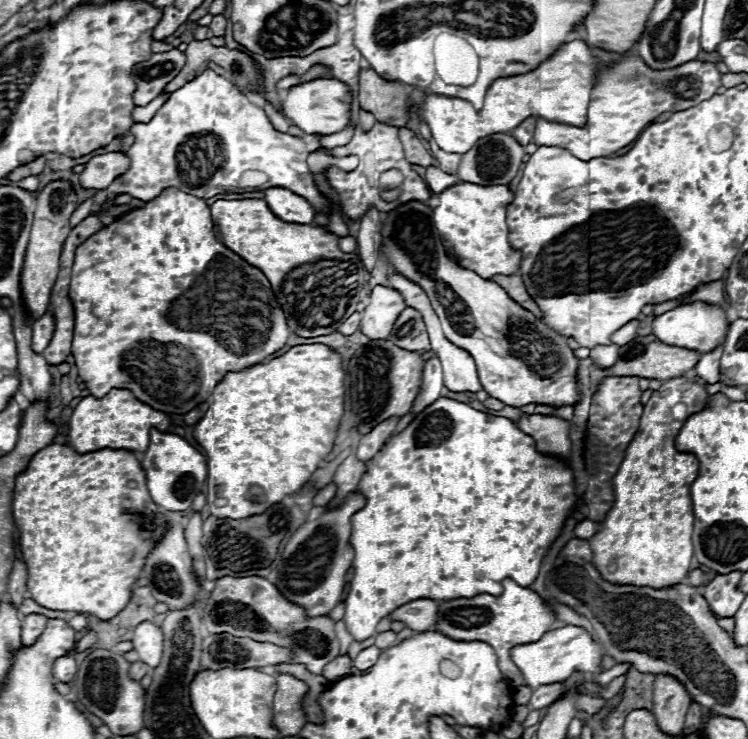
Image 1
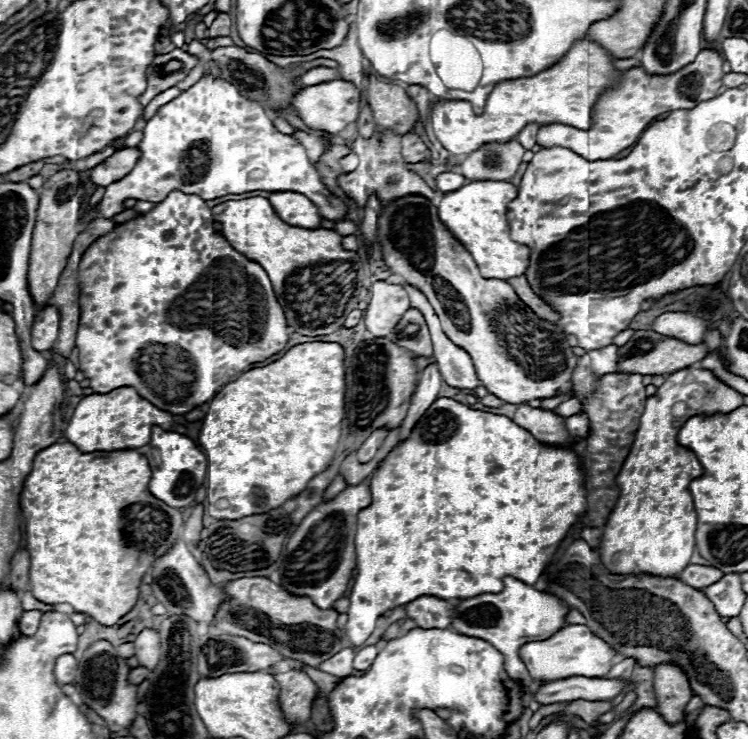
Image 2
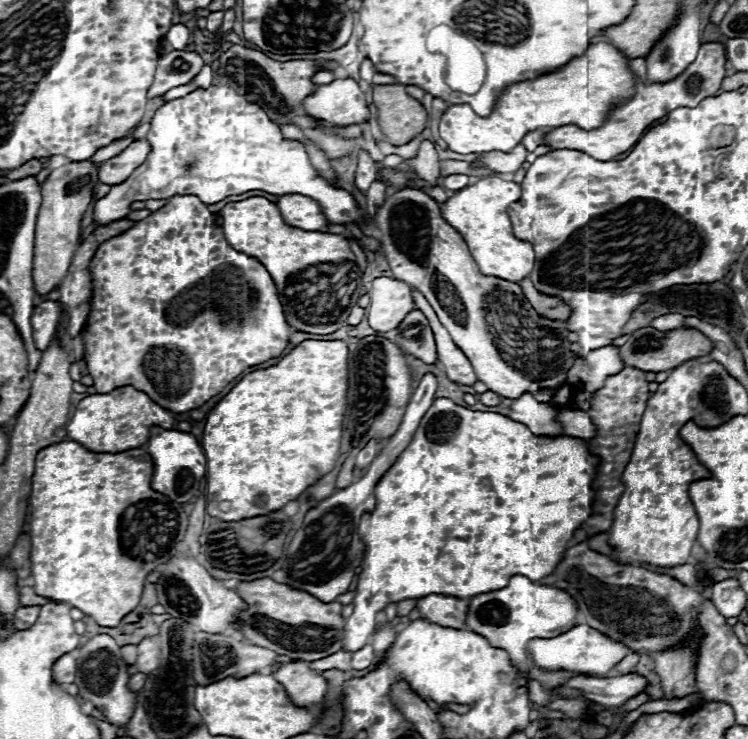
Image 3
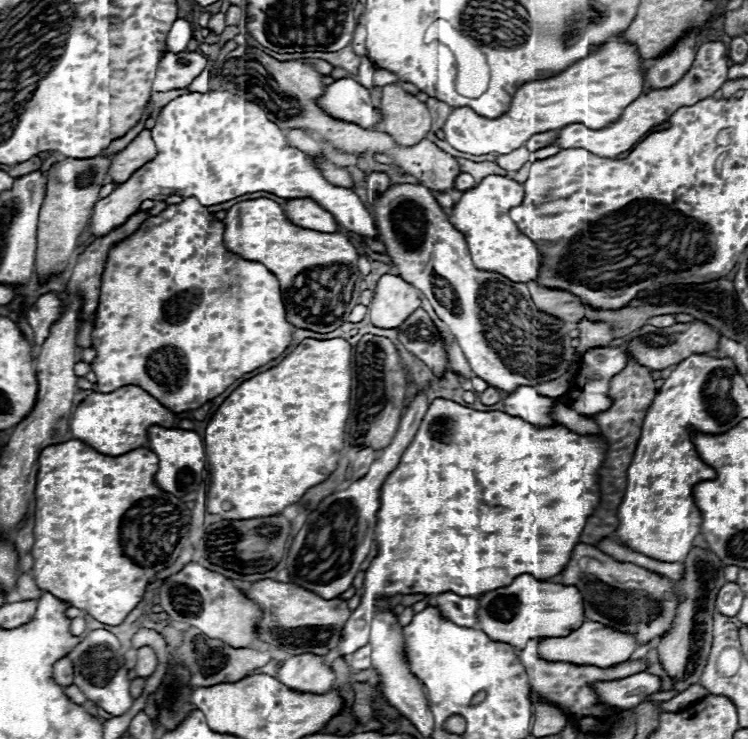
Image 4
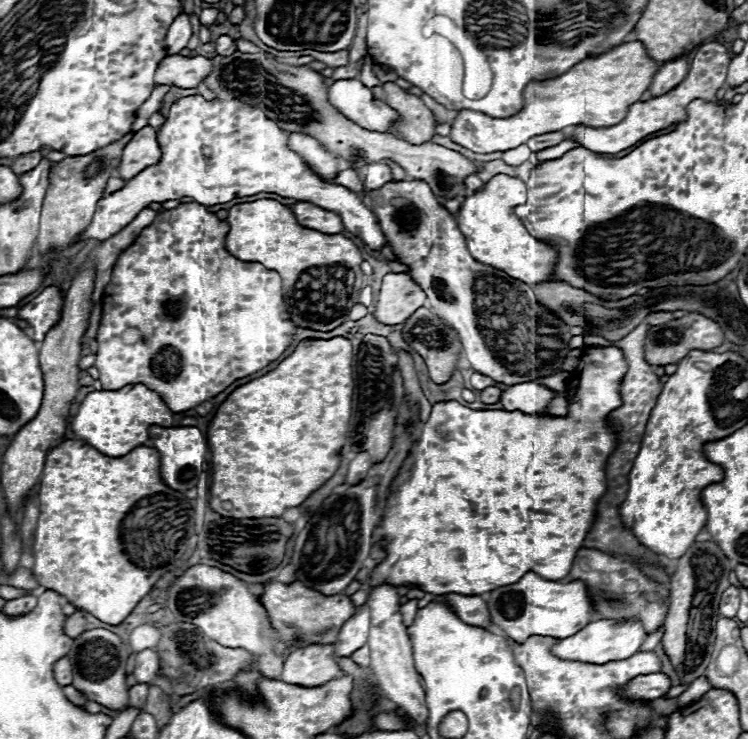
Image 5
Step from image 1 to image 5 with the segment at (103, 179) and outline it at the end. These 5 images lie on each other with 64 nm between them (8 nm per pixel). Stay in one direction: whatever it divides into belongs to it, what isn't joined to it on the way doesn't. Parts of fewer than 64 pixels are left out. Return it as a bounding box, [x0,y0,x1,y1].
[118,126,162,178]

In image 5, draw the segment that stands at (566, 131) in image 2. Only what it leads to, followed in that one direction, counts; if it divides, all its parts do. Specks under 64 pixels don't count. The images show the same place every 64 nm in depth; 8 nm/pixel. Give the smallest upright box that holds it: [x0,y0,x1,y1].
[572,42,730,154]

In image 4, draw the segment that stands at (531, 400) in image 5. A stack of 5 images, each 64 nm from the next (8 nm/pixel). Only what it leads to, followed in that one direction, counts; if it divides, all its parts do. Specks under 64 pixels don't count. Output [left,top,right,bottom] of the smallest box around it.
[504,386,554,426]

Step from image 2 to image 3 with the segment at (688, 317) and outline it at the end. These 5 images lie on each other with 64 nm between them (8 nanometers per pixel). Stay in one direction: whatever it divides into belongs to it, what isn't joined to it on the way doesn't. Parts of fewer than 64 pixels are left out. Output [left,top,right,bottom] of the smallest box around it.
[650,314,684,332]

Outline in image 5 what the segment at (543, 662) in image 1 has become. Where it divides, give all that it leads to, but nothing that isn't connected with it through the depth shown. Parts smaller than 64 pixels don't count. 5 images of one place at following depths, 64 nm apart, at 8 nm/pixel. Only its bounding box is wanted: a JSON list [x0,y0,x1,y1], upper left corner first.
[552,620,646,664]

